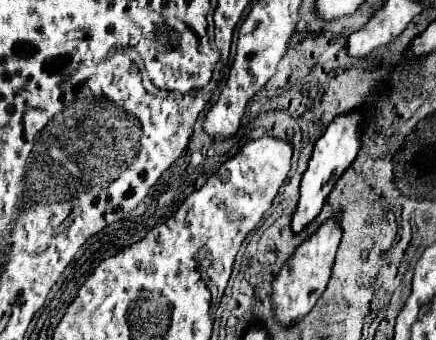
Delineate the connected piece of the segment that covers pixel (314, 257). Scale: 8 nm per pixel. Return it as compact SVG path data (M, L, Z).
M328 218L322 222L322 226L310 238L306 238L296 248L292 258L282 266L280 274L276 276L276 280L272 284L272 288L274 288L274 296L272 296L274 310L276 310L276 316L282 324L292 324L294 320L306 316L314 308L316 300L320 298L320 294L324 292L324 288L328 284L340 238L342 238L342 228L340 228L338 220Z

